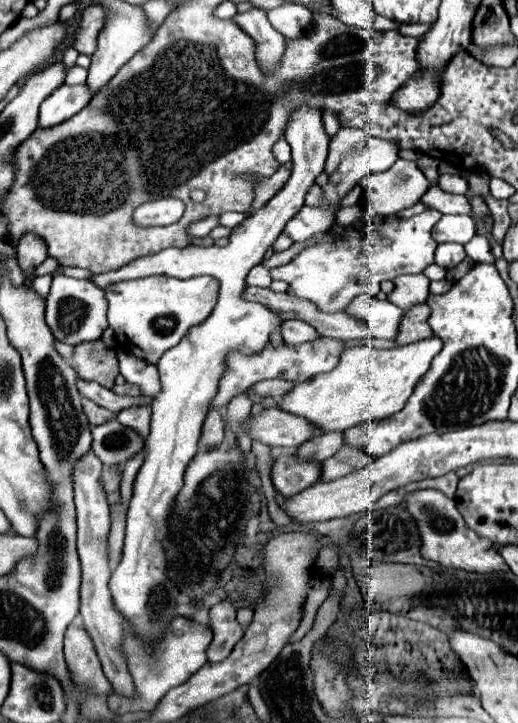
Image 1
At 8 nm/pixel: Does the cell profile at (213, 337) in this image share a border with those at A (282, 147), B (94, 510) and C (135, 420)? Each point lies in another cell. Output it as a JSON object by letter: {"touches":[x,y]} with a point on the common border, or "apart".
{"A":{"touches":[289,147]},"B":{"touches":[113,601]},"C":{"touches":[149,422]}}

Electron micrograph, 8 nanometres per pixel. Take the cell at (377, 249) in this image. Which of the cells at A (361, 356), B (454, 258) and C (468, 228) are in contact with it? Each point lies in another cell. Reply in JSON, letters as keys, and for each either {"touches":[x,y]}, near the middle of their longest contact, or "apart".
{"A":"apart","B":{"touches":[434,253]},"C":{"touches":[432,228]}}

